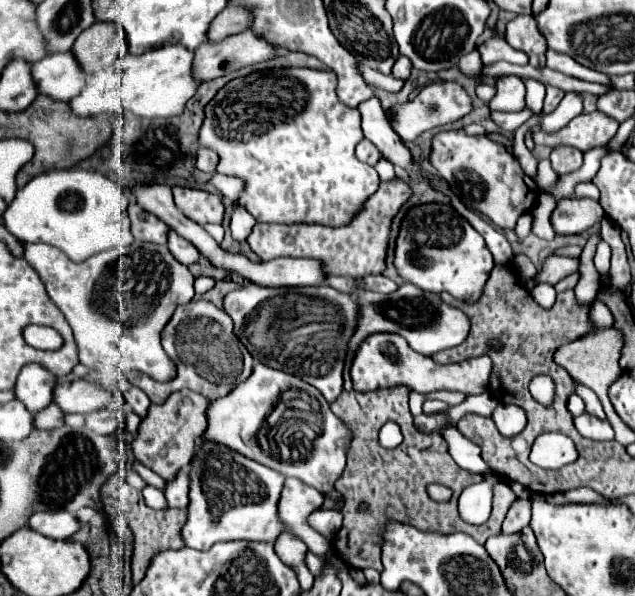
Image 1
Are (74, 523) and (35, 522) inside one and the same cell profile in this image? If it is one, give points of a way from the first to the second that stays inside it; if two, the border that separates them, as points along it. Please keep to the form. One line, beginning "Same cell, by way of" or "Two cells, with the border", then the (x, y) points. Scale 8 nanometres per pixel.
Same cell, by way of (46, 517)

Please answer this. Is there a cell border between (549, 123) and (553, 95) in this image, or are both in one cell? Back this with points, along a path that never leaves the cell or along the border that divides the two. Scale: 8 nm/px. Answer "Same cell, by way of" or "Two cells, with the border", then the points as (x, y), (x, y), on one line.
Two cells, with the border (543, 113), (554, 112), (554, 110), (556, 110), (556, 108), (560, 105), (562, 98), (565, 96), (565, 93)

